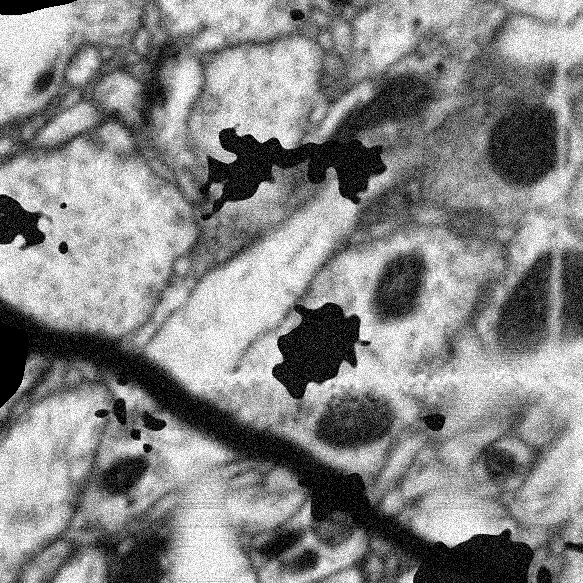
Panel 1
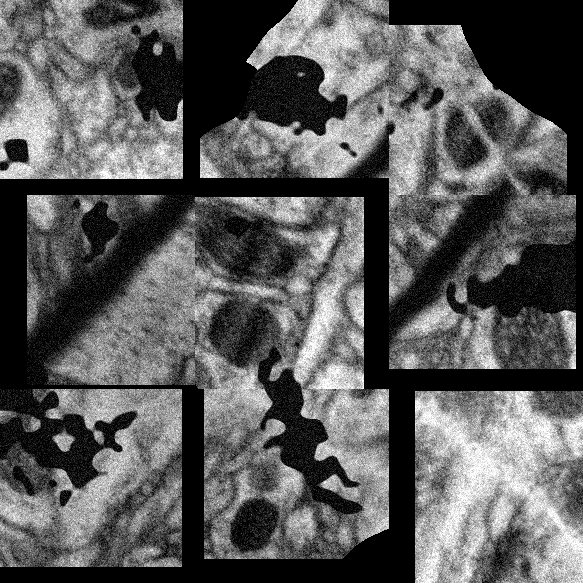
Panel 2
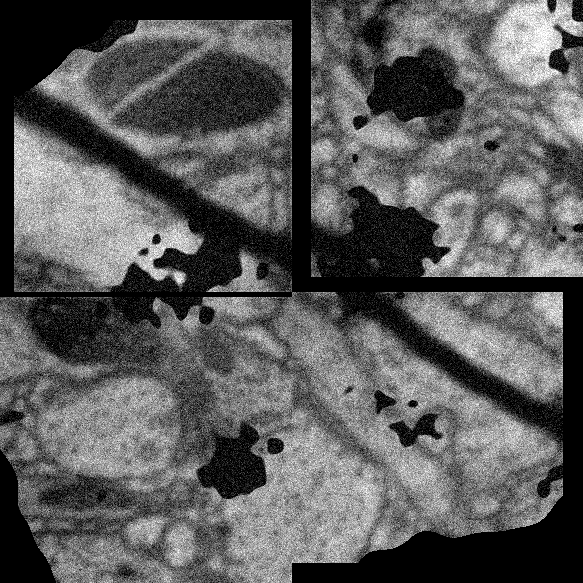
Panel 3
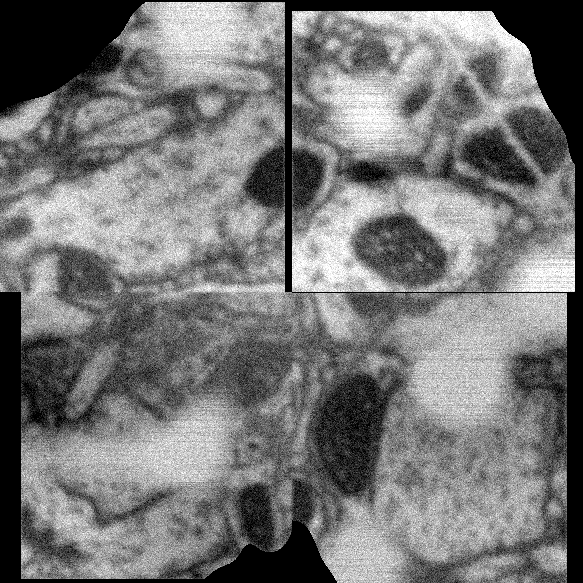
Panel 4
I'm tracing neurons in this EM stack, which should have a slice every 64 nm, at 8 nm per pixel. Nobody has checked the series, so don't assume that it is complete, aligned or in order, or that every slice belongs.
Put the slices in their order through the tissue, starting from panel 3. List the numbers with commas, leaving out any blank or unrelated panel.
3, 1, 4, 2

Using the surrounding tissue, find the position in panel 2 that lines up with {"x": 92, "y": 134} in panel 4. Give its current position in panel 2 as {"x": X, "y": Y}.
{"x": 159, "y": 507}

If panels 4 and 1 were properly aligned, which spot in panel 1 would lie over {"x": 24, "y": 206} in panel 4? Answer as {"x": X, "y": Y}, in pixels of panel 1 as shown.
{"x": 158, "y": 480}

